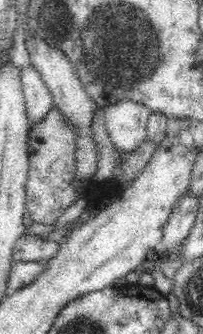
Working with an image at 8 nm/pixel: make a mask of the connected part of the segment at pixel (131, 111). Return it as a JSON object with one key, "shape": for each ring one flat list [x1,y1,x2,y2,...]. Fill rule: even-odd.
{"shape":[[122,100,104,108,105,127,113,146,122,152,136,150,147,139,151,110,131,100]]}

